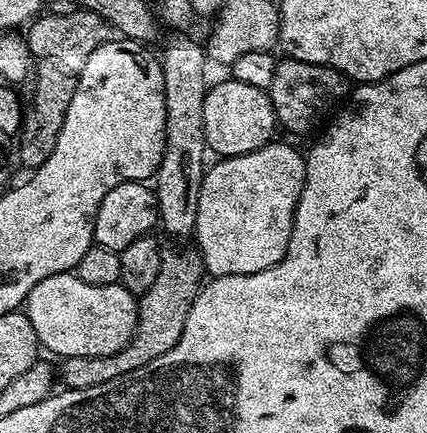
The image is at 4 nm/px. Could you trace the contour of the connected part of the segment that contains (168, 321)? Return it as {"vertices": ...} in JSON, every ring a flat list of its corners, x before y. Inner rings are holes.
{"vertices":[[193,249,190,250,163,253,160,276,156,276,152,288,148,288,148,292,144,292,138,298,138,323,130,342,121,352,103,358,72,356,61,359,60,382,65,389,96,388,96,384,108,384,108,380,128,376,128,372,136,372,136,368,152,364,156,356,164,356,164,352,168,352,168,348,172,348,176,340,180,340,180,332,184,332,184,320,188,320,194,297,204,282,201,257]]}

